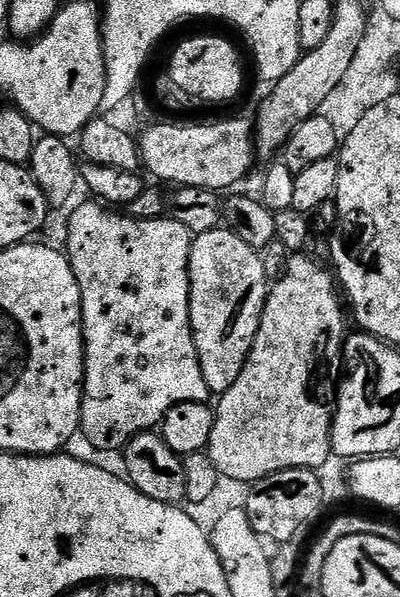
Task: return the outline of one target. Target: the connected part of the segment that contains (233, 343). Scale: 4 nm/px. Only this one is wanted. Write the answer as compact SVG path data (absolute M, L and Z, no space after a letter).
M217 228L210 232L202 232L192 239L188 265L190 324L209 395L219 396L234 388L234 380L242 376L242 368L248 362L250 348L256 339L270 289L270 277L268 278L267 272L264 271L264 262L260 258L263 258L261 251L250 248L250 244L246 244L246 240L242 240L242 236L238 236L231 228Z

